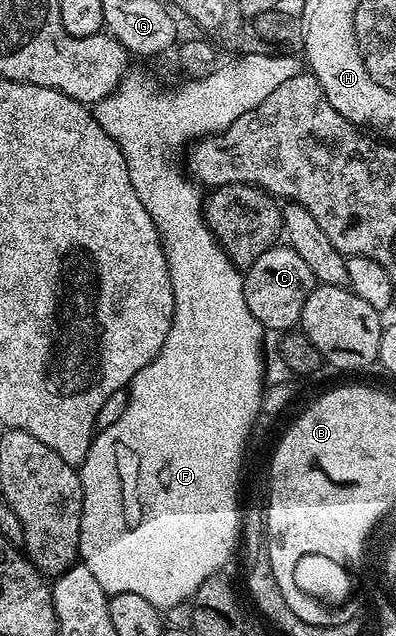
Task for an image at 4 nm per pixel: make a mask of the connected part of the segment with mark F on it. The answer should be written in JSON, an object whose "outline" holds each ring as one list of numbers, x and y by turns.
{"outline":[[244,53,232,56,231,61,227,61,218,66,214,73,209,74,205,79,184,80,180,89,158,89,155,81,151,77,146,77,143,73,128,72,123,82,116,87,105,99,101,99,98,105,94,106,93,112,97,123,101,123,103,130,119,144,121,151,125,155,125,163,129,167,129,179,133,183,133,191,137,191,137,199,145,203,145,211,153,219,153,223,159,232,159,238,165,251,165,259,169,267,169,279,173,287,173,321,169,327,169,335,165,335,165,343,161,351,137,375,131,380,129,392,127,393,127,406,125,411,121,411,121,419,110,427,98,430,91,446,87,452,87,458,83,464,78,466,81,487,83,488,83,514,81,515,81,531,79,532,79,557,89,571,93,571,93,579,101,583,101,587,108,595,113,593,128,593,129,595,142,595,144,599,149,599,160,611,172,609,177,603,182,601,190,602,195,593,205,583,205,579,216,576,219,569,231,557,231,552,235,549,235,540,239,537,239,464,243,461,243,448,247,445,247,436,251,433,251,428,255,425,255,416,260,416,263,408,263,391,265,380,263,381,263,336,265,330,263,324,249,311,245,303,245,291,243,290,243,273,240,266,225,255,225,251,219,246,219,241,209,231,207,220,203,217,204,194,200,186,186,172,183,173,171,162,171,152,179,149,183,144,194,143,200,137,210,137,213,133,220,133,229,123,241,119,257,103,263,102,272,91,277,91,285,79,293,79,301,71,301,61,298,56,290,53,281,55,253,55]]}

